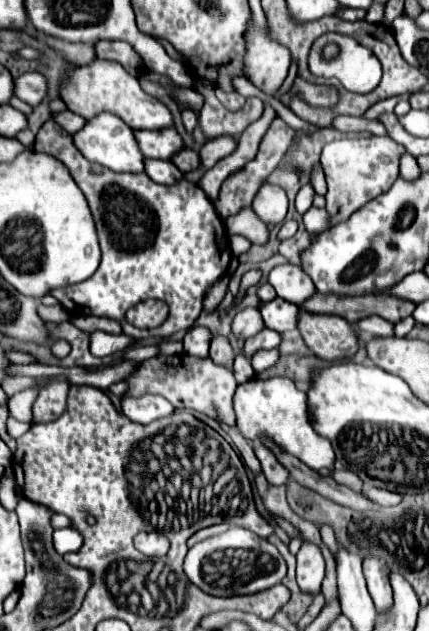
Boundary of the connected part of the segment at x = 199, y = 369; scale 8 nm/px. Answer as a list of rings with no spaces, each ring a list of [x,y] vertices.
[[[181,352],[177,356],[153,356],[141,362],[125,378],[125,382],[127,382],[127,392],[123,396],[141,398],[141,394],[159,394],[167,398],[175,408],[197,410],[229,426],[235,426],[237,422],[235,410],[233,410],[233,394],[235,394],[237,382],[229,370],[215,366],[213,360],[209,358],[197,358],[187,352]]]

